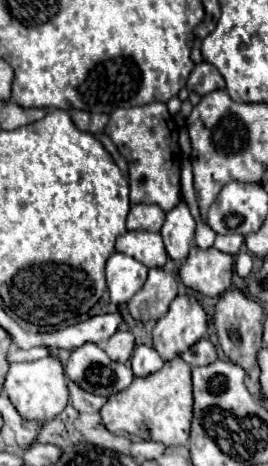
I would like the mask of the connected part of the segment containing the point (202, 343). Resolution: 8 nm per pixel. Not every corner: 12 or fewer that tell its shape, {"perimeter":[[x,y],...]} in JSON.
{"perimeter":[[208,339],[196,341],[182,351],[188,365],[216,361],[216,351]]}

